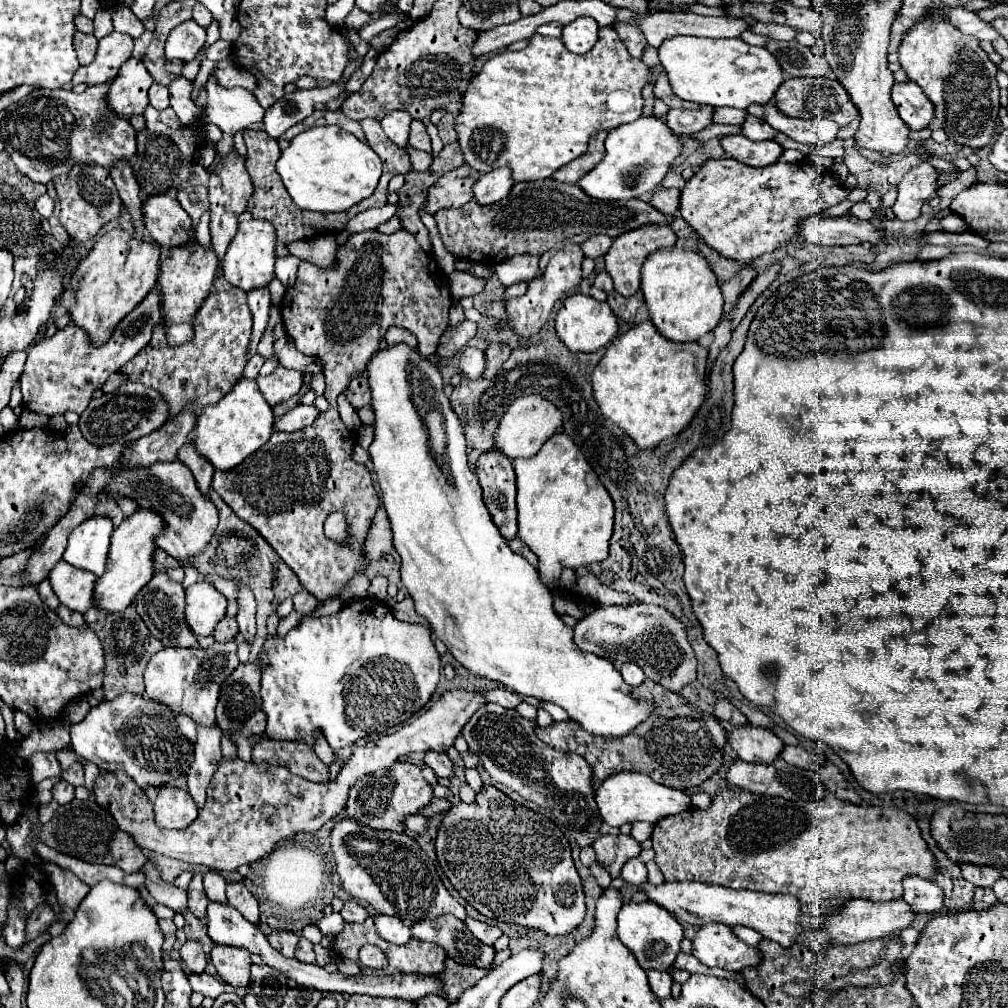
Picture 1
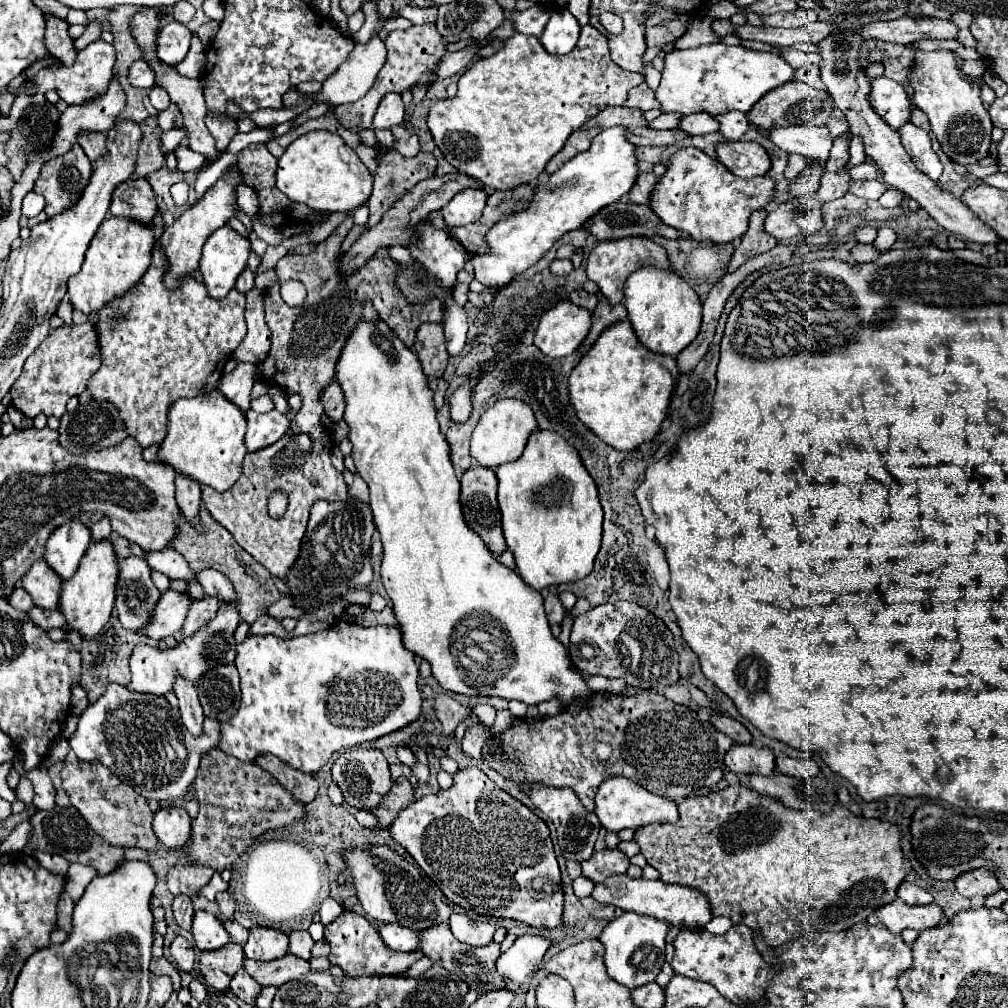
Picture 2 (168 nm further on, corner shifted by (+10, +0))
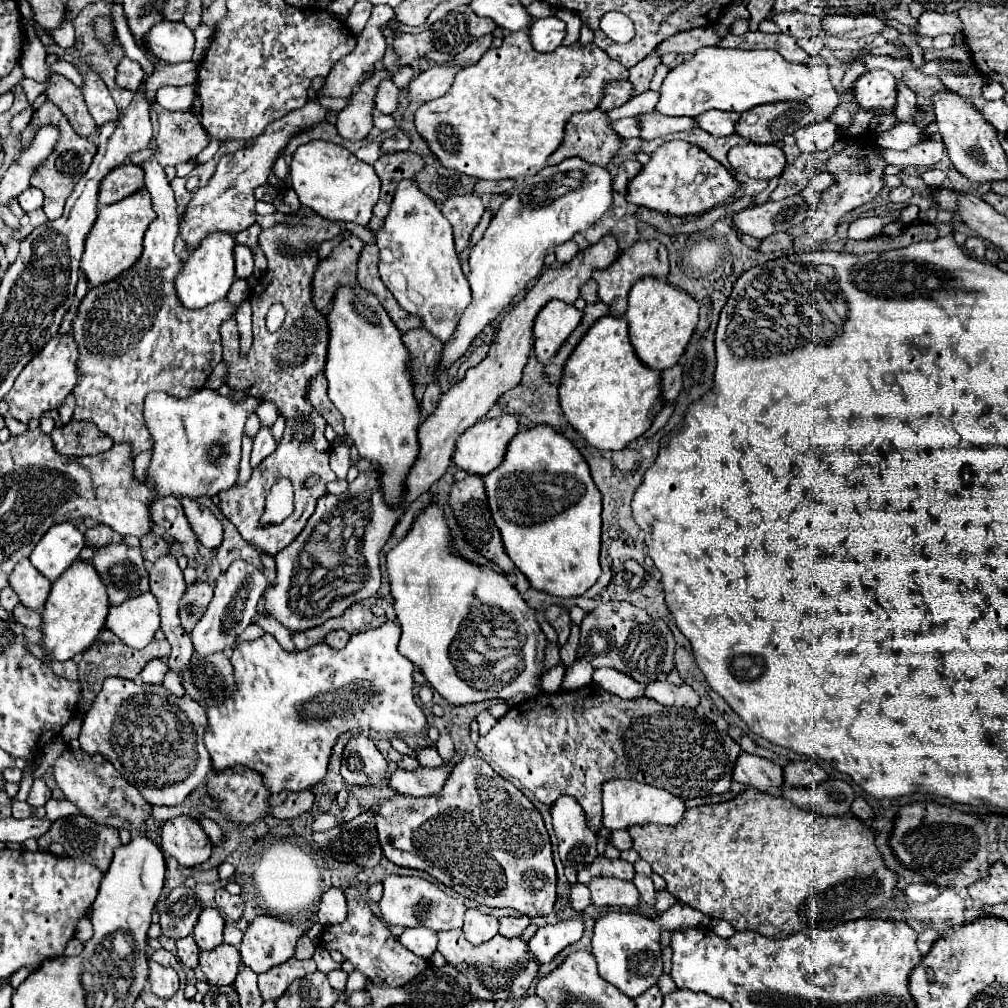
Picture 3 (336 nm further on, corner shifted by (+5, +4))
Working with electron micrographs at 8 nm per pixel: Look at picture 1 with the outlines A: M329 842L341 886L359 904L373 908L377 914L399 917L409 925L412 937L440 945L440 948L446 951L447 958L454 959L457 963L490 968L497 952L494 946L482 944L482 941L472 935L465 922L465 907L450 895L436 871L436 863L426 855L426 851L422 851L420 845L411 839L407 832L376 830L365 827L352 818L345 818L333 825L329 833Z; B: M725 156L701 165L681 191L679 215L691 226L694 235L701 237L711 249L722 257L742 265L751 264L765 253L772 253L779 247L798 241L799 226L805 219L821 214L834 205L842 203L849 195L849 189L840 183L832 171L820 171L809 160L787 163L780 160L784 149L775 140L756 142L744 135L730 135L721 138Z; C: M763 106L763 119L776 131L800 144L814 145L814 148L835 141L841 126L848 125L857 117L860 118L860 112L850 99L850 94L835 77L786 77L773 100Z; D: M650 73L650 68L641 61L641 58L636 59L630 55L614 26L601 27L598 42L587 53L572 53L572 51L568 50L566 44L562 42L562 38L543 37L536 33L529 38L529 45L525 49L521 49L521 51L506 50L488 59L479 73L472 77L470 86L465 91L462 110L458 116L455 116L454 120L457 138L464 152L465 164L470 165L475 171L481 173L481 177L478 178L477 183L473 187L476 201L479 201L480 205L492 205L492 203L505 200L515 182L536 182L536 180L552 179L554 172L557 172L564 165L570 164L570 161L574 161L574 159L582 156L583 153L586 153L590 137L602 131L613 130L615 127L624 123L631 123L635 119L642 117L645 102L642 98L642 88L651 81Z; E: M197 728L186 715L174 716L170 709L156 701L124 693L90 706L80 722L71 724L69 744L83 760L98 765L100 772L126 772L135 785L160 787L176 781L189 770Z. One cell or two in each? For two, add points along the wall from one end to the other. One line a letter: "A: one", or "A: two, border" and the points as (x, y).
A: two, border (464, 921), (446, 913), (434, 918), (420, 919), (409, 925)
B: two, border (725, 156), (736, 158), (750, 166), (765, 166), (779, 160)
C: two, border (773, 99), (774, 104), (789, 116), (802, 119), (825, 117), (835, 121), (840, 126)
D: two, border (481, 174), (500, 166), (507, 166), (511, 171), (514, 182)
E: two, border (175, 716), (175, 723), (179, 732), (192, 744)

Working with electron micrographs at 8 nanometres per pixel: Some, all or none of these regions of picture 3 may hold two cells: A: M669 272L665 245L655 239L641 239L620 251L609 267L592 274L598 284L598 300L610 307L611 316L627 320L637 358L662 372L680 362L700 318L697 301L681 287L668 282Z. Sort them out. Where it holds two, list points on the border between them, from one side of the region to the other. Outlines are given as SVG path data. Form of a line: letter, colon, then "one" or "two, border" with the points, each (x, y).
A: two, border (667, 280), (659, 279), (652, 275), (642, 276), (628, 291), (624, 316)

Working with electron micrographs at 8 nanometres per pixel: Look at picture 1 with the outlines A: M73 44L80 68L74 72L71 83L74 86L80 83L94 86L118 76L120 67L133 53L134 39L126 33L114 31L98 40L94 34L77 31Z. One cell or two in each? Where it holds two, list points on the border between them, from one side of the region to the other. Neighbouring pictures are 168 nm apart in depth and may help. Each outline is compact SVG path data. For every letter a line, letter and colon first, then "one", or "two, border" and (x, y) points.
A: two, border (99, 40), (96, 45), (94, 58), (88, 64), (80, 66)

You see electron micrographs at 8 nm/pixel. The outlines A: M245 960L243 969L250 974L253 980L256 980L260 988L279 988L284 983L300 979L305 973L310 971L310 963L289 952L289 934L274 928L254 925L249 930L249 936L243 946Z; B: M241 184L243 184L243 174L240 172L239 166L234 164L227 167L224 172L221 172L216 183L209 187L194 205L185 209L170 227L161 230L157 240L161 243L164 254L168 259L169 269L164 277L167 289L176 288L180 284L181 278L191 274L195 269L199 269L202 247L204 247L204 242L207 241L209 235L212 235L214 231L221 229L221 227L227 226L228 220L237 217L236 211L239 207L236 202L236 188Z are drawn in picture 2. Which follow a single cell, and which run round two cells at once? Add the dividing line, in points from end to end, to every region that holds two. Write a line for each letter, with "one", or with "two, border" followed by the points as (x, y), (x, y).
A: two, border (288, 953), (278, 959), (266, 962), (245, 959)
B: one

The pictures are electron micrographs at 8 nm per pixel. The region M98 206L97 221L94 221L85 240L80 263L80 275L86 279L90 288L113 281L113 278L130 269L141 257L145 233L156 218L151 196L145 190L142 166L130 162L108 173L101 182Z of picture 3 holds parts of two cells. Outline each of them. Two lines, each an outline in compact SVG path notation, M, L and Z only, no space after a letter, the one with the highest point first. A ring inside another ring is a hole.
M126 165L117 166L112 173L108 173L101 182L100 193L98 193L98 206L113 205L130 197L137 191L145 190L145 178L142 166Z
M146 190L137 191L118 203L99 209L97 221L94 221L85 240L80 263L80 275L86 279L90 288L113 281L113 278L137 263L142 254L145 233L155 218L151 196Z

